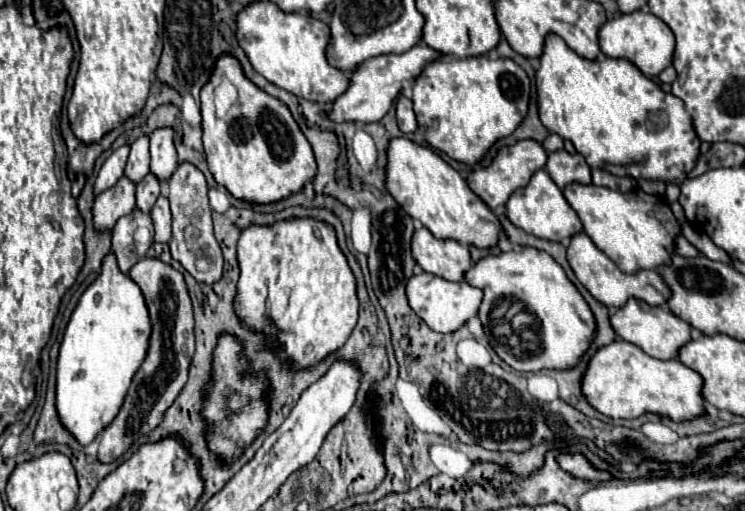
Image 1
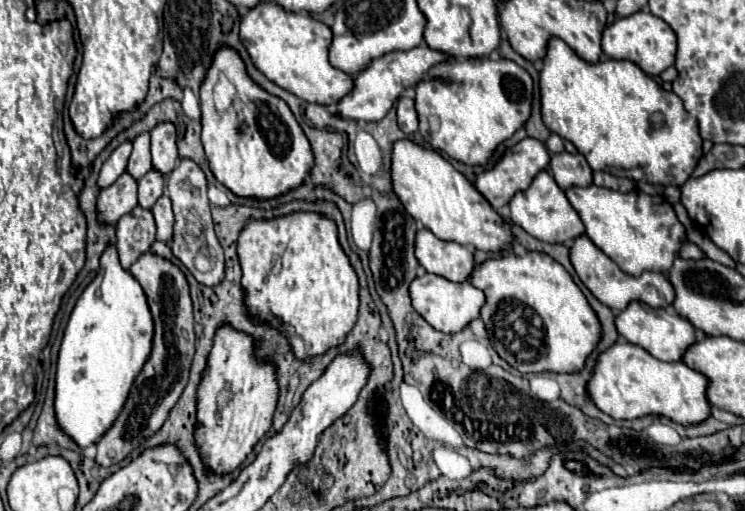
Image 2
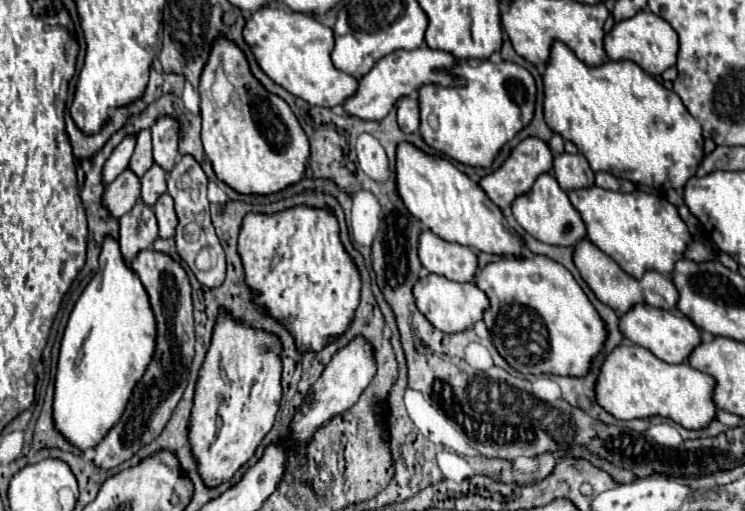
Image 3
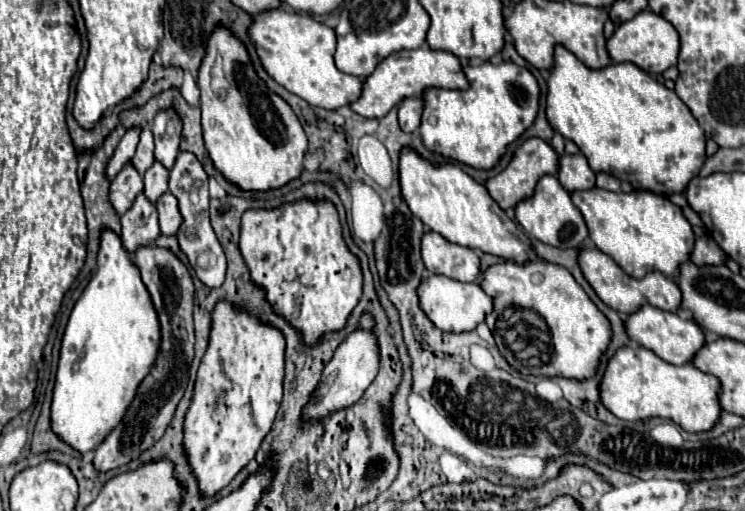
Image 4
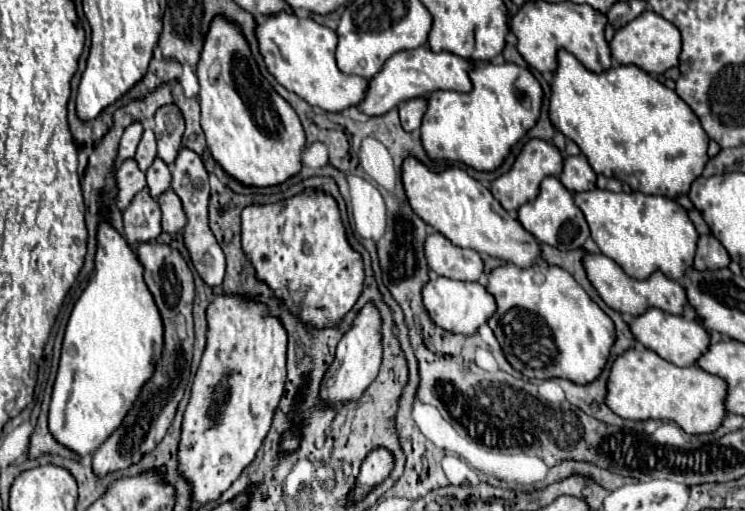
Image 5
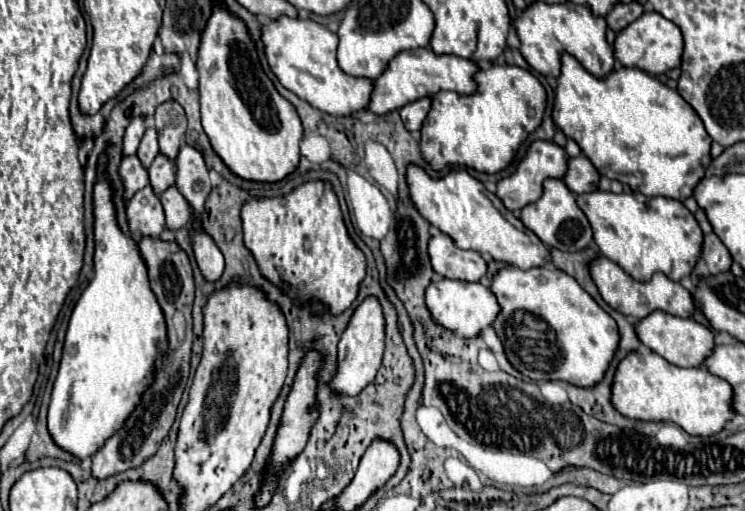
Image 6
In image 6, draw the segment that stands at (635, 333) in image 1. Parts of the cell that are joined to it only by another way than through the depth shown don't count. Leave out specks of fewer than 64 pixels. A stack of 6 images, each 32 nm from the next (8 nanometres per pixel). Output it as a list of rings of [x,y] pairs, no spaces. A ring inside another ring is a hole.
[[[654,310],[650,312],[648,316],[640,318],[636,324],[634,324],[634,330],[638,334],[638,340],[650,348],[652,352],[660,354],[664,360],[668,360],[670,364],[676,364],[676,366],[684,366],[684,368],[690,368],[690,366],[700,366],[702,360],[712,352],[714,348],[714,334],[710,328],[698,324],[696,320],[692,318],[678,318],[678,316],[672,316],[672,314],[666,314],[662,310]]]

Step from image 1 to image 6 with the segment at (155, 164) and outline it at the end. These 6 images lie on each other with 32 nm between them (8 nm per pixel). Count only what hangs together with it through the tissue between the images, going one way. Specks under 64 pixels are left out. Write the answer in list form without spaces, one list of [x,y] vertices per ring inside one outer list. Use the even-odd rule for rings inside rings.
[[[168,102],[156,108],[156,132],[158,132],[158,146],[160,154],[168,160],[178,156],[184,132],[186,132],[186,116],[180,104]]]

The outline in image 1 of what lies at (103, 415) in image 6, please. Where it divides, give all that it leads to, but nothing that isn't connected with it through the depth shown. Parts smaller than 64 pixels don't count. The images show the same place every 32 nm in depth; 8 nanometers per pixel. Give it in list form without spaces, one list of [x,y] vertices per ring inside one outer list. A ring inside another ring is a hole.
[[[108,254],[102,264],[102,274],[88,286],[72,312],[58,356],[58,416],[82,446],[88,446],[120,410],[124,392],[148,350],[148,332],[150,318],[140,288],[130,276],[120,272],[116,258]]]

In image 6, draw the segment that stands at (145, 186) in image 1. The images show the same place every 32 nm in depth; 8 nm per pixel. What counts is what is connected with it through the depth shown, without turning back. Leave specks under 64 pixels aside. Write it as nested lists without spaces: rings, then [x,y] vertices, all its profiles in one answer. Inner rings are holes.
[[[158,154],[152,166],[148,168],[148,178],[154,194],[162,194],[166,188],[174,184],[174,164]]]

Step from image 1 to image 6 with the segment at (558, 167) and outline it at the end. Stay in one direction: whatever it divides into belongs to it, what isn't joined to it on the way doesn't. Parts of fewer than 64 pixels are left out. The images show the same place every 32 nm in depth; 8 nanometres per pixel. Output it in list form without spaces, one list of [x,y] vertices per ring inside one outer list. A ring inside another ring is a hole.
[[[586,156],[568,158],[568,170],[562,178],[564,184],[568,186],[568,190],[572,190],[576,194],[592,192],[598,188],[598,178],[600,178],[600,174],[596,172],[596,168],[592,166],[592,162]]]

